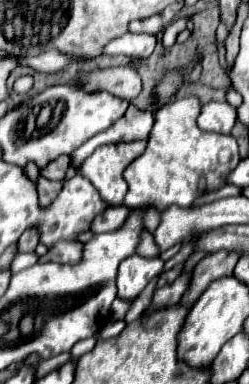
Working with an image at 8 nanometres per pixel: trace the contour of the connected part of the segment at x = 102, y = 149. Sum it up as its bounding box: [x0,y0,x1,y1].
[80,141,146,205]

